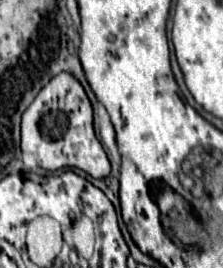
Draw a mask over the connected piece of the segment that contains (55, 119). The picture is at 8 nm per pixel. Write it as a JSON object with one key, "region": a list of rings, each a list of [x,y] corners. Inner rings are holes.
{"region":[[[70,72],[54,76],[26,108],[22,116],[22,152],[34,154],[44,170],[80,168],[92,178],[106,178],[110,174],[110,162],[94,132],[92,104],[82,84]]]}

